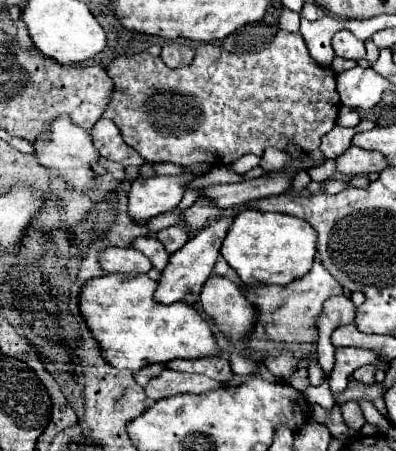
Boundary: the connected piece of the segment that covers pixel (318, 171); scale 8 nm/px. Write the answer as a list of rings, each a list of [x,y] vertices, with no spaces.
[[[325,160],[321,166],[315,166],[309,170],[309,176],[311,180],[315,182],[325,182],[329,178],[335,176],[335,160]]]

